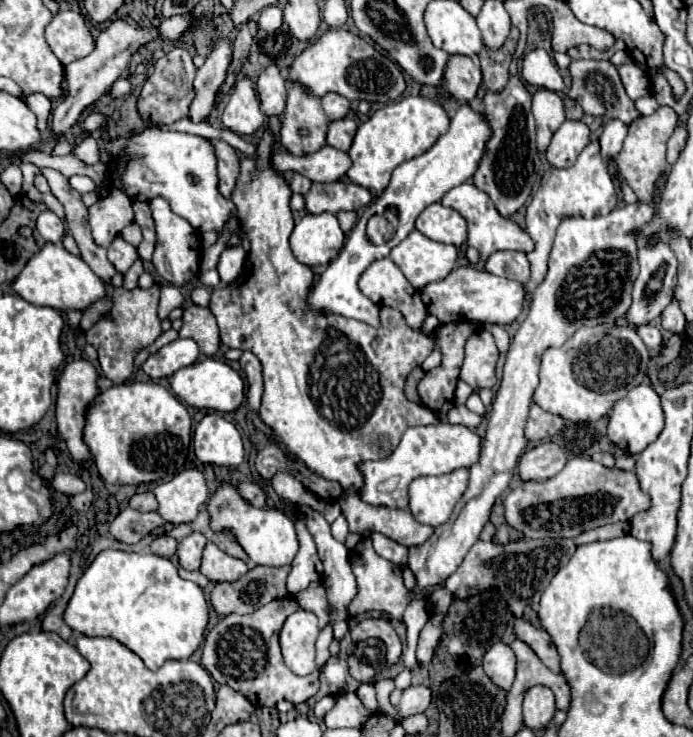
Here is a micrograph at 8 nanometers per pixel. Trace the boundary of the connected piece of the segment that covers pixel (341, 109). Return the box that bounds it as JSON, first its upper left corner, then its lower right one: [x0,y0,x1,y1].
[321,92,349,120]

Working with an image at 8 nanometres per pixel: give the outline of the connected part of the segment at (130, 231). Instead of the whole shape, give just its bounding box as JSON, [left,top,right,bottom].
[121,222,141,246]

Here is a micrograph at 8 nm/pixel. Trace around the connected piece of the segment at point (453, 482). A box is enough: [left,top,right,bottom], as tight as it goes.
[409,468,469,526]

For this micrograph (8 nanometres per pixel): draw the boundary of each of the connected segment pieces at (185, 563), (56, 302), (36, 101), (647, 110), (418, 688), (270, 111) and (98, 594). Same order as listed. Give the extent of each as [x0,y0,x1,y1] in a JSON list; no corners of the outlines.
[[177,534,207,570],[13,244,107,312],[25,94,51,130],[635,94,659,114],[399,684,431,718],[257,66,287,116],[65,550,209,670]]

